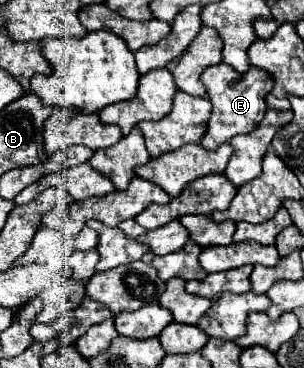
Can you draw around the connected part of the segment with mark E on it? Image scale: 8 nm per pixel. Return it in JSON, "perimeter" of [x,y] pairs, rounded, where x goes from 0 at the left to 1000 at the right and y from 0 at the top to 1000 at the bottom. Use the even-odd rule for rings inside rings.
{"perimeter":[[[730,168],[674,190],[661,207],[661,223],[681,234],[688,272],[701,283],[688,353],[661,380],[668,402],[707,408],[727,391],[753,386],[780,364],[819,364],[826,353],[845,348],[845,332],[865,326],[859,299],[878,293],[872,261],[898,239],[898,212],[872,190],[826,185],[813,201],[789,201],[763,179]]]}

